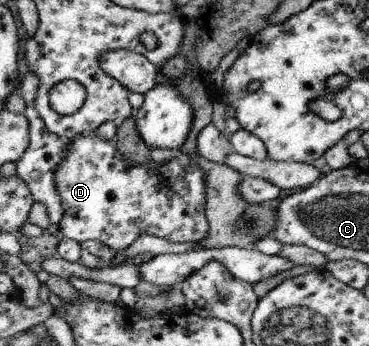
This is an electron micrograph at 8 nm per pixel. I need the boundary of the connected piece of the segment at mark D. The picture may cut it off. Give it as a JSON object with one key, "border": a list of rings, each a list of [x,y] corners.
{"border":[[[95,133],[76,135],[76,139],[68,143],[64,159],[60,159],[54,170],[56,193],[60,195],[60,205],[64,211],[57,229],[66,239],[72,239],[78,244],[86,240],[100,242],[114,254],[116,251],[124,251],[142,233],[170,243],[199,242],[206,237],[208,225],[204,213],[204,173],[191,158],[194,153],[188,157],[180,153],[166,163],[150,160],[144,165],[132,165],[130,159],[122,159],[114,142],[104,141],[96,137]]]}

